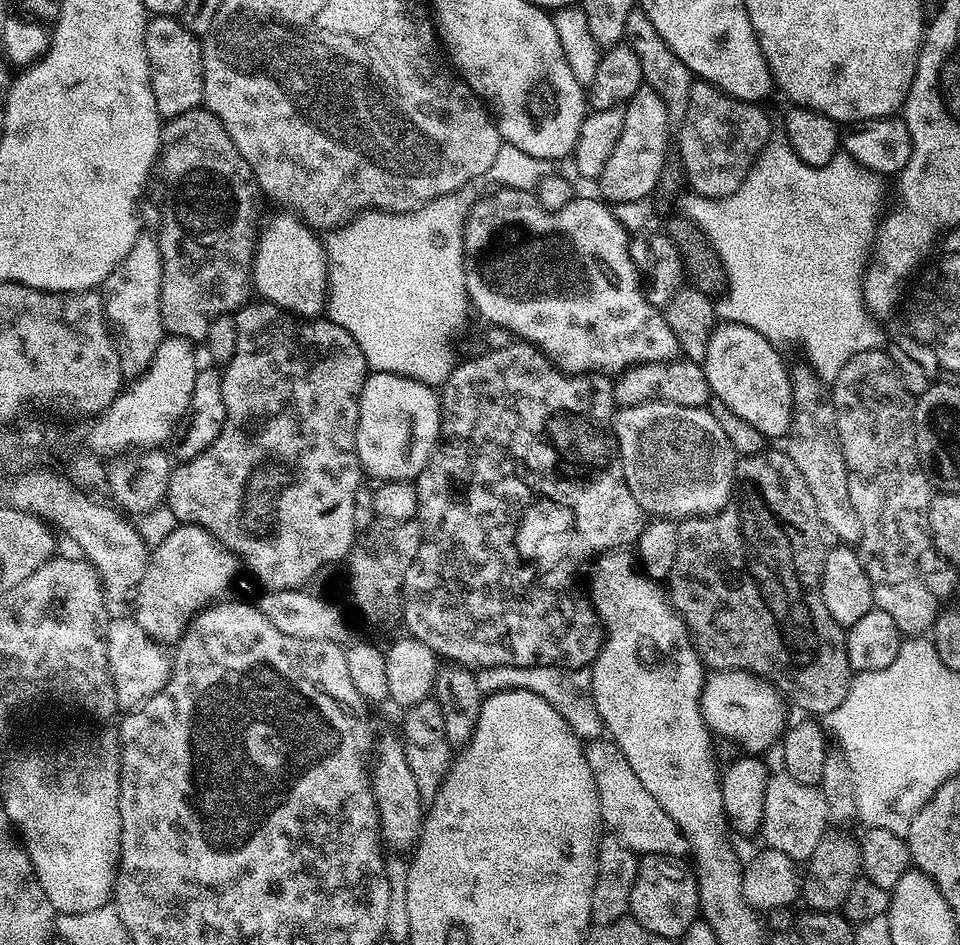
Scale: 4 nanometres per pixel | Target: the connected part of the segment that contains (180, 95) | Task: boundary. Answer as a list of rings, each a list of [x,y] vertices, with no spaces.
[[[152,16],[144,25],[146,62],[154,106],[165,121],[201,107],[204,102],[204,49],[201,41],[187,32],[176,16]]]

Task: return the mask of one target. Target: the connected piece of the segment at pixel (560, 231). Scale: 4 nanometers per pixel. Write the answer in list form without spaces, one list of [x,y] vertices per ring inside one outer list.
[[[501,187],[500,192],[480,200],[469,207],[464,221],[464,273],[466,274],[466,290],[473,309],[476,308],[488,319],[489,325],[504,327],[513,337],[529,344],[535,344],[556,367],[569,374],[619,374],[634,364],[646,362],[662,362],[677,359],[680,347],[674,338],[674,330],[666,322],[663,311],[645,299],[642,291],[642,281],[637,273],[632,258],[628,253],[630,243],[629,233],[620,225],[607,203],[596,200],[580,200],[574,198],[562,210],[550,211],[541,206],[539,199],[531,191]]]

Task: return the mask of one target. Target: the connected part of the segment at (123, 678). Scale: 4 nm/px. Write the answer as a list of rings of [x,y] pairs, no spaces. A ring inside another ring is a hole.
[[[124,616],[109,619],[108,622],[108,669],[114,682],[116,702],[121,709],[131,710],[149,700],[172,674],[174,656],[160,641],[138,626],[134,618]]]

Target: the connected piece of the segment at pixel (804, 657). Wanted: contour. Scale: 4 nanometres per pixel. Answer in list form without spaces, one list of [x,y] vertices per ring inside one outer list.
[[[765,450],[737,459],[736,480],[732,484],[732,494],[727,504],[719,512],[704,516],[689,516],[679,521],[678,558],[672,567],[672,575],[666,581],[666,588],[677,614],[686,622],[688,633],[692,636],[692,645],[696,647],[696,653],[704,663],[705,669],[712,672],[749,672],[755,676],[761,676],[763,680],[775,684],[777,692],[783,694],[789,701],[792,699],[798,707],[805,708],[808,711],[805,713],[823,718],[828,713],[838,710],[842,702],[846,702],[846,694],[852,685],[854,673],[850,666],[850,658],[846,654],[846,642],[848,641],[846,629],[838,622],[834,622],[834,618],[830,618],[830,610],[826,610],[826,602],[822,600],[820,583],[806,584],[798,572],[794,538],[796,538],[796,546],[802,542],[808,542],[804,536],[810,536],[810,534],[804,534],[800,530],[800,528],[808,528],[808,516],[818,516],[818,510],[814,506],[814,494],[810,494],[810,486],[806,486],[806,478],[798,474],[798,466],[790,462],[787,451]]]

